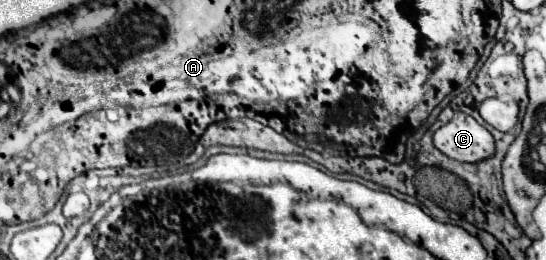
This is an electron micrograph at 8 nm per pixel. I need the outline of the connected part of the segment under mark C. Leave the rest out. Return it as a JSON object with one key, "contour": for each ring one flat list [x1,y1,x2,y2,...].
{"contour":[[458,112,434,132,434,146,460,162,480,162,494,154,492,134,466,112]]}

